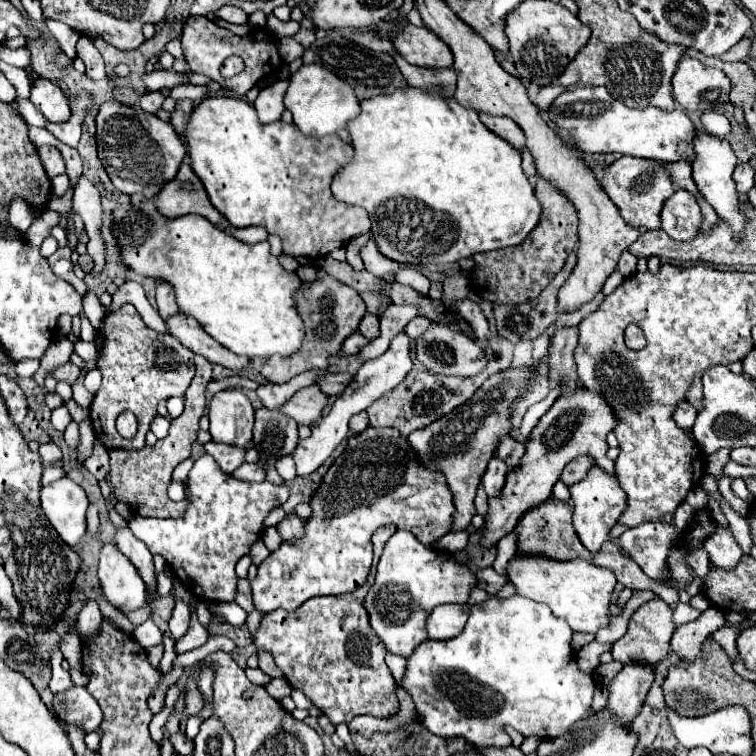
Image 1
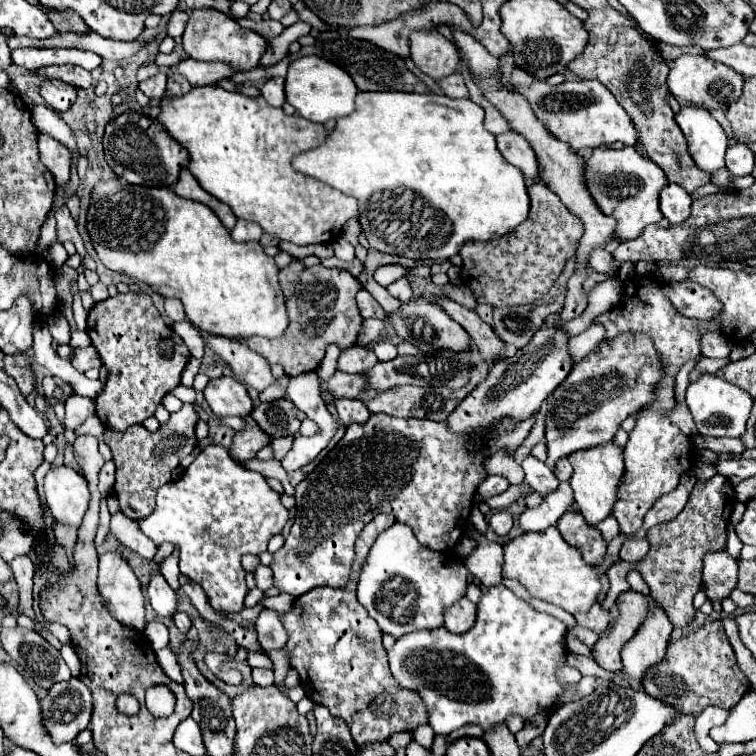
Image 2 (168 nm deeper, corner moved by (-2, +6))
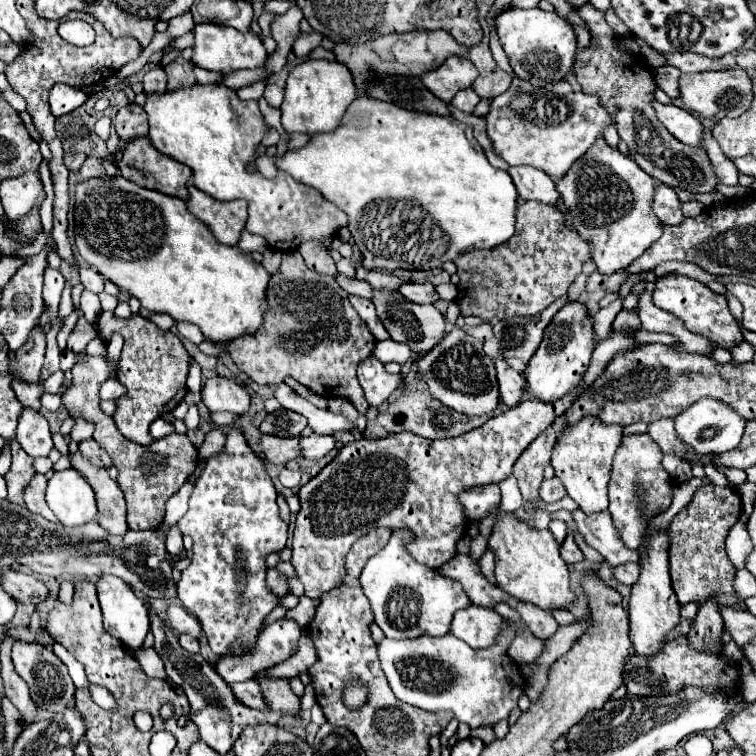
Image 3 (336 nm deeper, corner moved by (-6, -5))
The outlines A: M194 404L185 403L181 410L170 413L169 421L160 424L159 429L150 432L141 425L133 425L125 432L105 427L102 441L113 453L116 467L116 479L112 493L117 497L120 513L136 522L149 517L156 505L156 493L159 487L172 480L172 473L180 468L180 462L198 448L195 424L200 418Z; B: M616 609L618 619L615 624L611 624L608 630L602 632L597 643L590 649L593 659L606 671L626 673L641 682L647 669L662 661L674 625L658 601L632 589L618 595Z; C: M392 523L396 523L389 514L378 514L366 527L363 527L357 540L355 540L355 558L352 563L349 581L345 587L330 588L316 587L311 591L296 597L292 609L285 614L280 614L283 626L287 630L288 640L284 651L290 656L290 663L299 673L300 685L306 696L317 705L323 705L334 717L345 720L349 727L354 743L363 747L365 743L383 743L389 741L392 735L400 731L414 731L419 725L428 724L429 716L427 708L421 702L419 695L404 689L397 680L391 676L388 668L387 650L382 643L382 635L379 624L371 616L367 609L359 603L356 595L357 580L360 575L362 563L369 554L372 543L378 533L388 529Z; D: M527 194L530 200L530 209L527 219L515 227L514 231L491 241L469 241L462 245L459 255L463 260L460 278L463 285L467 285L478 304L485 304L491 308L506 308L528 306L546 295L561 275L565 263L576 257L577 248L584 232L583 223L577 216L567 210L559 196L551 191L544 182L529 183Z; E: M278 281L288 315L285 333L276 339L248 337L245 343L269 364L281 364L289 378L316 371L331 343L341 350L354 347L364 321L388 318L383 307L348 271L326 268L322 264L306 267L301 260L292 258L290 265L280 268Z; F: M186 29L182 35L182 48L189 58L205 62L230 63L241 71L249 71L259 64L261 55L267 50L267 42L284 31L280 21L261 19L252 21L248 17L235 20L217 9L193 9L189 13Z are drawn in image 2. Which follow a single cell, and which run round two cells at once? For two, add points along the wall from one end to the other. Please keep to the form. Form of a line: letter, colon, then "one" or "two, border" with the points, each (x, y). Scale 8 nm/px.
A: one
B: two, border (651, 599), (647, 604), (645, 618), (621, 648), (619, 655), (622, 671)
C: one
D: one
E: two, border (361, 289), (355, 294), (355, 301), (360, 316), (364, 320)
F: two, border (238, 21), (241, 25), (258, 32), (267, 41)

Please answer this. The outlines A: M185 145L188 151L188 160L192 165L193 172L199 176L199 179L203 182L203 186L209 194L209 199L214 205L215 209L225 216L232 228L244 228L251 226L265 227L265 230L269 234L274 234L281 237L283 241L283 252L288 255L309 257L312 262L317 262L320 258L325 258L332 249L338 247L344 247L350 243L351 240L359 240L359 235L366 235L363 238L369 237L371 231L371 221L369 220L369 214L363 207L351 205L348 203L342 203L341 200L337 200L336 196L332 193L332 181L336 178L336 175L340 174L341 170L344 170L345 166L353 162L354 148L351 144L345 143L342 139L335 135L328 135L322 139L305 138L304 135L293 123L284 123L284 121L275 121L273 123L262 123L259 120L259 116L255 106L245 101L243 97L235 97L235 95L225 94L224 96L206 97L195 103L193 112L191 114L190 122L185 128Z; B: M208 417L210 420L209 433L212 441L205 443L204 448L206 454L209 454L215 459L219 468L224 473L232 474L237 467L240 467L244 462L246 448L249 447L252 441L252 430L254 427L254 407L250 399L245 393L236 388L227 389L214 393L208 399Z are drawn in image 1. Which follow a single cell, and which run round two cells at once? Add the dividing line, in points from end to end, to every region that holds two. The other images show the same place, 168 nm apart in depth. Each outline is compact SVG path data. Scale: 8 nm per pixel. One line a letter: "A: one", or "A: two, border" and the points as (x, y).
A: one
B: two, border (212, 439), (214, 442), (238, 446), (244, 450)

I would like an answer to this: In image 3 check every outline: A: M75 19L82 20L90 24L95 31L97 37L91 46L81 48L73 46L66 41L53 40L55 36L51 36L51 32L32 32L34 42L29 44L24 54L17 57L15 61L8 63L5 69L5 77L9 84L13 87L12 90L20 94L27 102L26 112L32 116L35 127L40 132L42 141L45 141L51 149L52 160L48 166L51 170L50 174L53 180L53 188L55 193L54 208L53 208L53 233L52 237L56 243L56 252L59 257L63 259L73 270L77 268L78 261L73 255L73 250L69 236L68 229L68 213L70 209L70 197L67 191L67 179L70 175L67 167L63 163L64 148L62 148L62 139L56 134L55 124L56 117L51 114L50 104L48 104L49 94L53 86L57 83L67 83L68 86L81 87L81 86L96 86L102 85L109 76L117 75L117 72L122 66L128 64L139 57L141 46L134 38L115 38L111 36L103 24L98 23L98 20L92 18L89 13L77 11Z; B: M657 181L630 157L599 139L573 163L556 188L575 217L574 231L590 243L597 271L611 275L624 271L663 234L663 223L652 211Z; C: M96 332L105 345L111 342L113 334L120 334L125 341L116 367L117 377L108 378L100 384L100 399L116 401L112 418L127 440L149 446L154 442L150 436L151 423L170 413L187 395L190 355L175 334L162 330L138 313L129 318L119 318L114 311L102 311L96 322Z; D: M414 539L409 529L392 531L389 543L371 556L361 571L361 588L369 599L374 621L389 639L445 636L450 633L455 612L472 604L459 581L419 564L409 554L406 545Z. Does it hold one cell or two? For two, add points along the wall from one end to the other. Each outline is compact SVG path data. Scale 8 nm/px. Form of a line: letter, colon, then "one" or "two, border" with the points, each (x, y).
A: one
B: one
C: two, border (115, 379), (124, 389), (124, 392), (115, 400)
D: one

